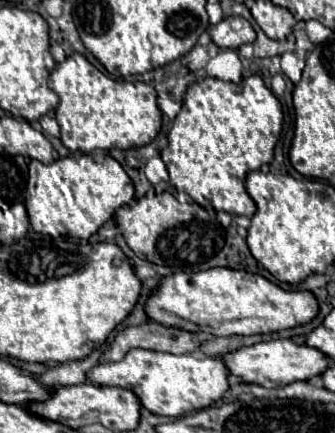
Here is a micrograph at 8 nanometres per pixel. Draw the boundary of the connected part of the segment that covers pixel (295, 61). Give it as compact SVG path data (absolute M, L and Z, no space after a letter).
M284 53L280 59L282 59L282 65L280 65L282 73L286 73L292 83L298 83L300 75L304 71L304 61L298 59L294 53Z

